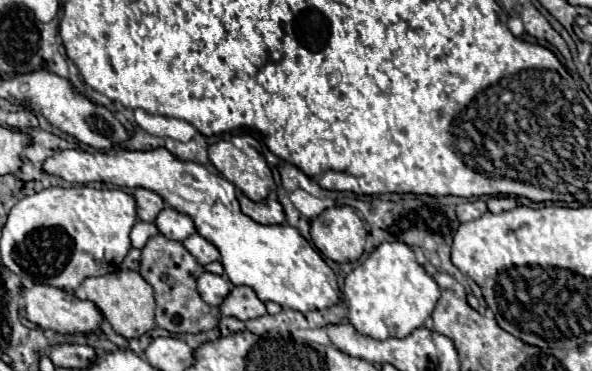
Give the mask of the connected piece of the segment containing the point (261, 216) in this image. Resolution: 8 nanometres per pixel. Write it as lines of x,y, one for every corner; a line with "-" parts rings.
239,194
239,204
241,204
241,210
259,224
285,224
283,206
275,198
253,202
247,196

